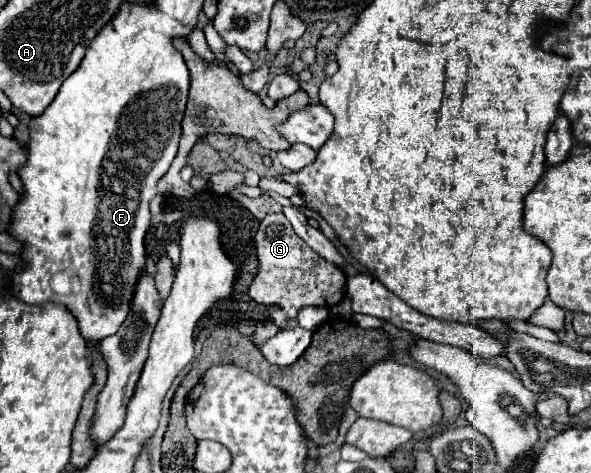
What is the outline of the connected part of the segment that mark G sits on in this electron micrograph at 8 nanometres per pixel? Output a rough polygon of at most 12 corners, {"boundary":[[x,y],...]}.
{"boundary":[[282,214],[254,236],[250,298],[280,306],[344,300],[346,274],[314,252]]}

